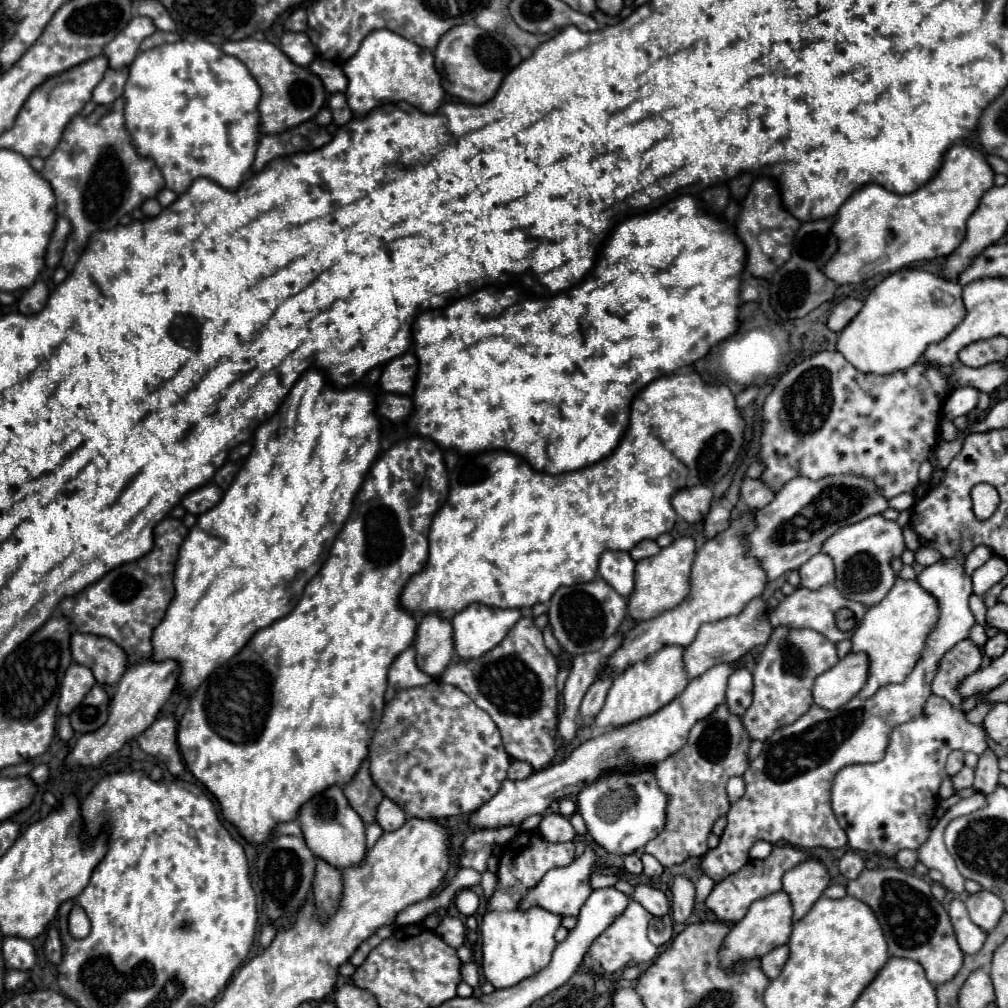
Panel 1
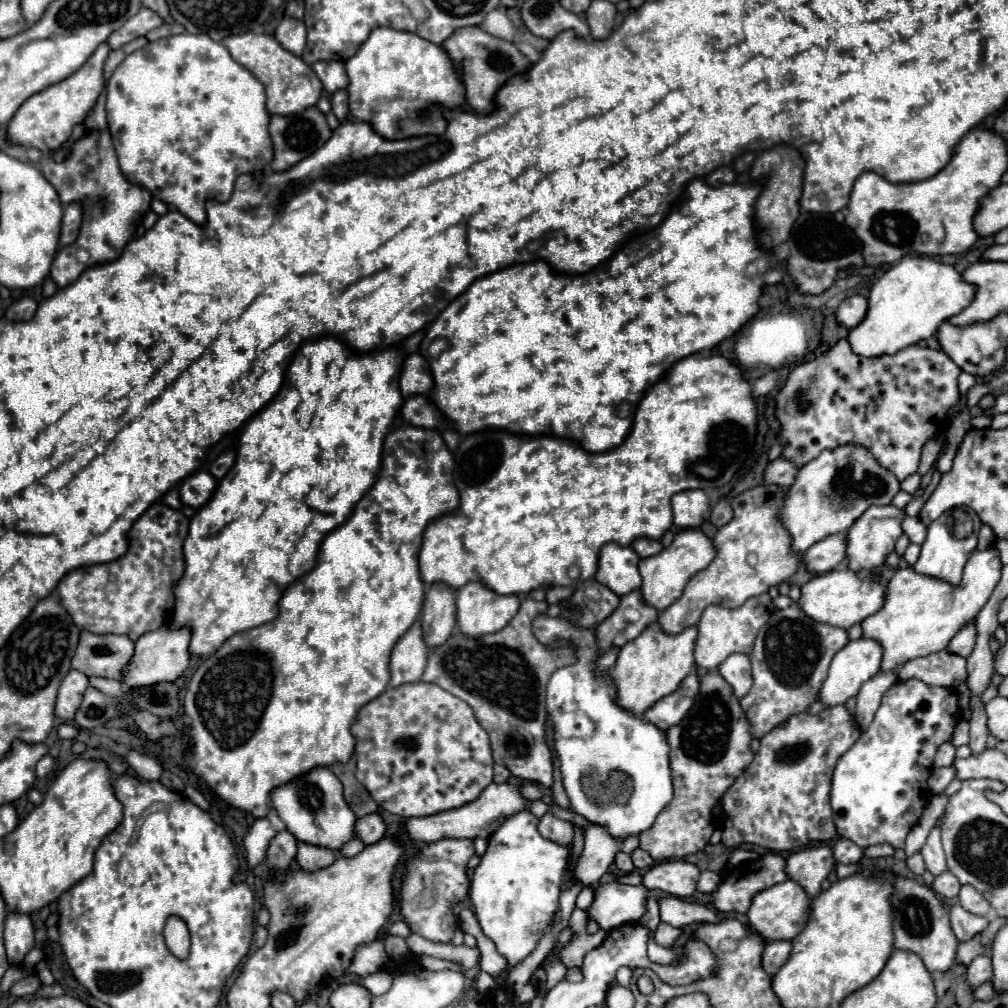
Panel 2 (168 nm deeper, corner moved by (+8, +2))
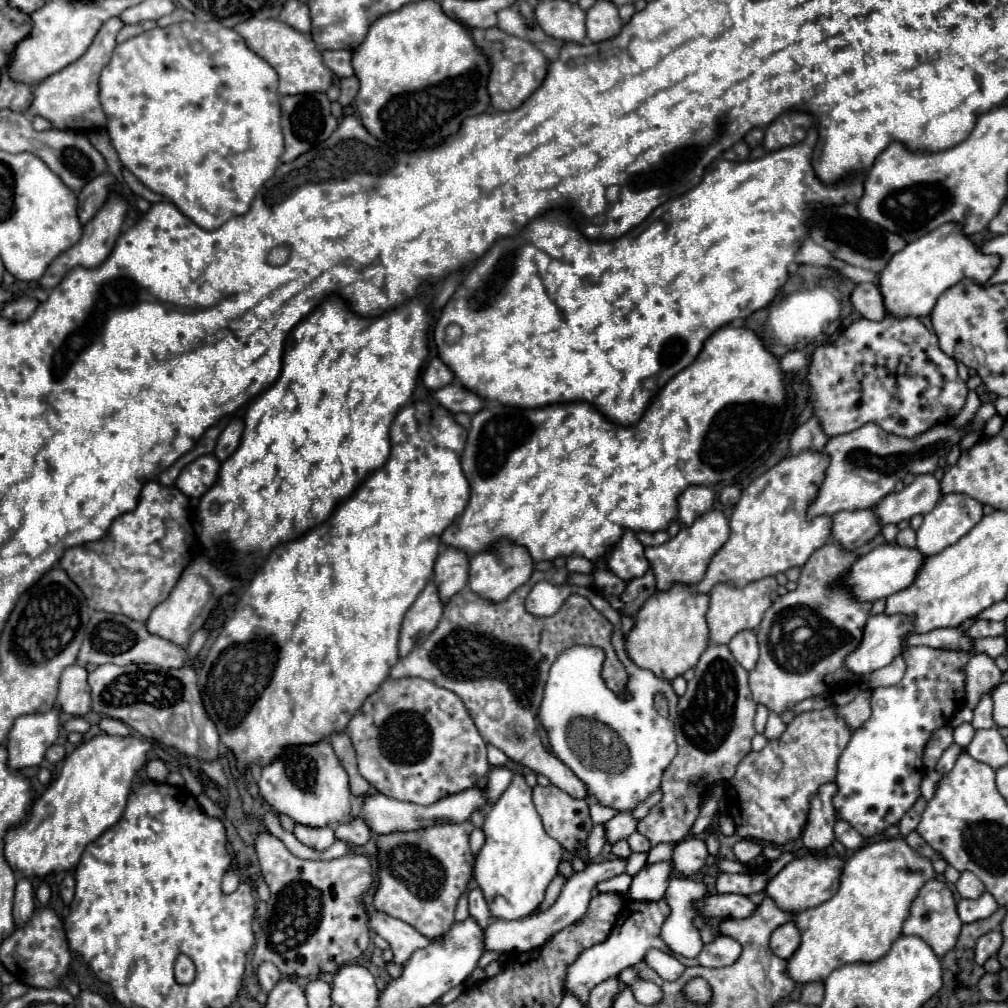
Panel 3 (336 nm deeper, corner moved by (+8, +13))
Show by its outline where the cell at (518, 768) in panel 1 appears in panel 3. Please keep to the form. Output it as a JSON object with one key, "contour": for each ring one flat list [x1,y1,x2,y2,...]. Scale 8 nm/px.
{"contour":[[488,744,486,750,488,750,488,762,490,762,492,766,504,766,504,764,506,764,508,758,506,758,506,754,504,754,502,750,494,748,492,744]]}

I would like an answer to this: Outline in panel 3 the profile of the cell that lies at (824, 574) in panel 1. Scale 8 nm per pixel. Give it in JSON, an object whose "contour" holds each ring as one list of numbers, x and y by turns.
{"contour":[[874,508,852,510,852,512,842,510,836,512,832,520,834,520,832,540,844,544,848,550,856,550,866,542,872,542,882,530,882,522,876,516]]}

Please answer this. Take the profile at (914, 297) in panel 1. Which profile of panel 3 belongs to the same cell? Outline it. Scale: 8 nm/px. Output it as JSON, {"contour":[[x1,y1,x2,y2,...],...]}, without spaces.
{"contour":[[948,222,940,228,912,240,904,250,896,252,888,266,880,272,880,292,888,314,904,316,928,316,938,300,938,296,950,286,958,284,962,278,972,278,978,284,986,284,996,272,1000,256,982,254,974,242,962,232,962,224]]}

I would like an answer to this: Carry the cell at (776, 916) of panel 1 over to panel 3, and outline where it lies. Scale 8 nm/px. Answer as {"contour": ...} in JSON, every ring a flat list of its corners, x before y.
{"contour":[[810,852,802,858,786,864,766,886,766,894,782,908,790,912,800,912,812,906,818,906,832,898,840,886,840,870,844,868,844,860,838,856,826,856,818,852]]}

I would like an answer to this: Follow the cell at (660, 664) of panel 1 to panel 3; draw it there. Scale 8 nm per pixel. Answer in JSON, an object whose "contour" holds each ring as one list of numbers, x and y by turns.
{"contour":[[672,584,670,590,658,590,636,614,636,626,626,638,626,650,632,662,640,668,652,670,658,678,674,680,686,670,694,668,708,646,708,610,710,596,696,592,688,584]]}

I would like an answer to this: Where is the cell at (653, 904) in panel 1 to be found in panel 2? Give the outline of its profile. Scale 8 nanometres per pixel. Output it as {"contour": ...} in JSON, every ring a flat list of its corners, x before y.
{"contour":[[662,897,658,901,660,901,660,919,664,923,670,923,672,927,720,921,716,911,712,911,704,905,698,905,698,903,688,903,678,897]]}

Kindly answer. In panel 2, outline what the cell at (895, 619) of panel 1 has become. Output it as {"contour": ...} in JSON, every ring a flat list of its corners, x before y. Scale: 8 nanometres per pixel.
{"contour":[[988,547,986,551,974,551,970,555,964,567,962,583,958,587,918,575,912,567,896,569,896,573,886,583,884,605,862,621,862,637,876,639,882,645,882,673,896,669,910,659,946,649,950,639,964,627,964,623,974,619,986,605,1000,581,1000,569,1002,563,994,547]]}

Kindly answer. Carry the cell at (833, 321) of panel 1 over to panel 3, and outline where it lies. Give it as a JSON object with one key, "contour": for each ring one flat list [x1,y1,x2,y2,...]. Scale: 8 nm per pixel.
{"contour":[[858,284,850,296,852,306,868,320,882,320,888,312,884,308,884,298,876,284]]}

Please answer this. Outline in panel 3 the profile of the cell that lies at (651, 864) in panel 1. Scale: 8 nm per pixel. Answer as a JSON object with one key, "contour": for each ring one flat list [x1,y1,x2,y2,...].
{"contour":[[634,832,628,836,628,844,632,852,648,852,650,850,650,842,648,838,644,838,640,832]]}

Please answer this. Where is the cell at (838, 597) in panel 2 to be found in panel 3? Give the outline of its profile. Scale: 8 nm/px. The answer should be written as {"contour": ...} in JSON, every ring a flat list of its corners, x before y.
{"contour":[[880,544,872,552,864,554,846,576,846,586,850,586,860,602,876,602,880,598,888,598,904,588,908,588,924,566,926,556,920,554,918,548,906,548,898,544]]}

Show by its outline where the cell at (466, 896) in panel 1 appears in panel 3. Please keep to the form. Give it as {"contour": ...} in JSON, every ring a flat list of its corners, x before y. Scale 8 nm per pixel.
{"contour":[[480,888,470,890,470,914,472,914,482,926,486,926,486,924,490,922,490,916,492,916,492,914,490,914,490,910,488,910,488,904,486,904,486,900,484,900]]}

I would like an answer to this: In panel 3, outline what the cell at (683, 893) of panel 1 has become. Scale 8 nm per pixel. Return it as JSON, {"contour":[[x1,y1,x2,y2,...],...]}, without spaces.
{"contour":[[688,838,678,842,672,862,674,868,686,876,698,872,708,858,708,850,706,850,706,842,702,838]]}

